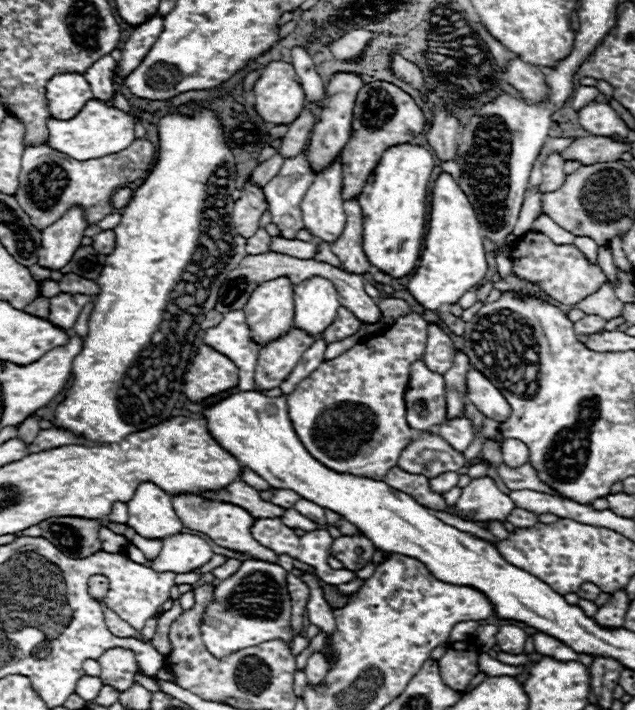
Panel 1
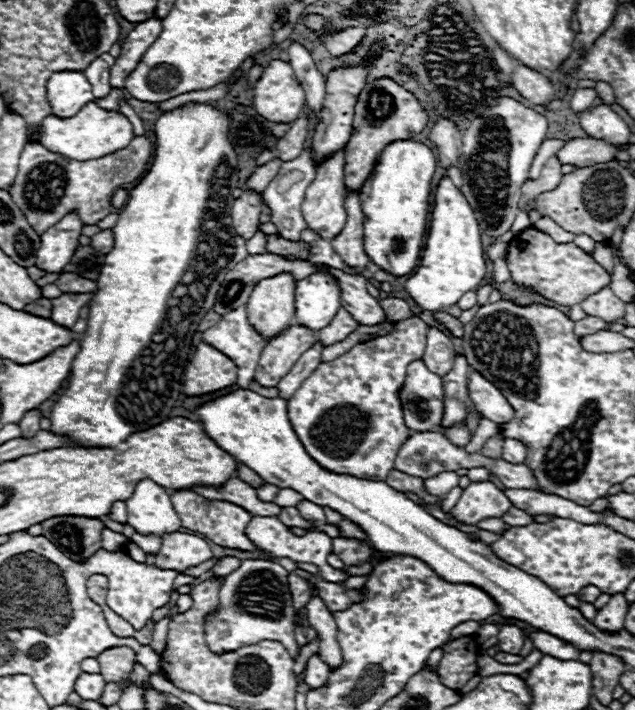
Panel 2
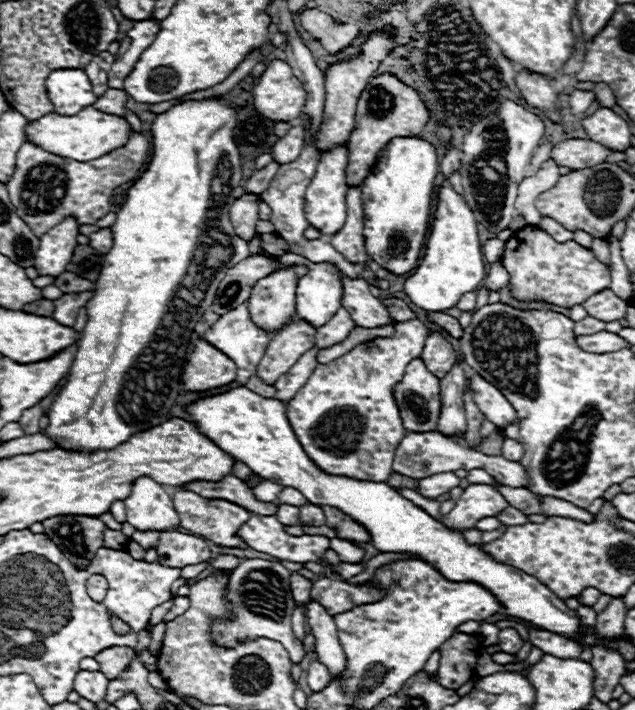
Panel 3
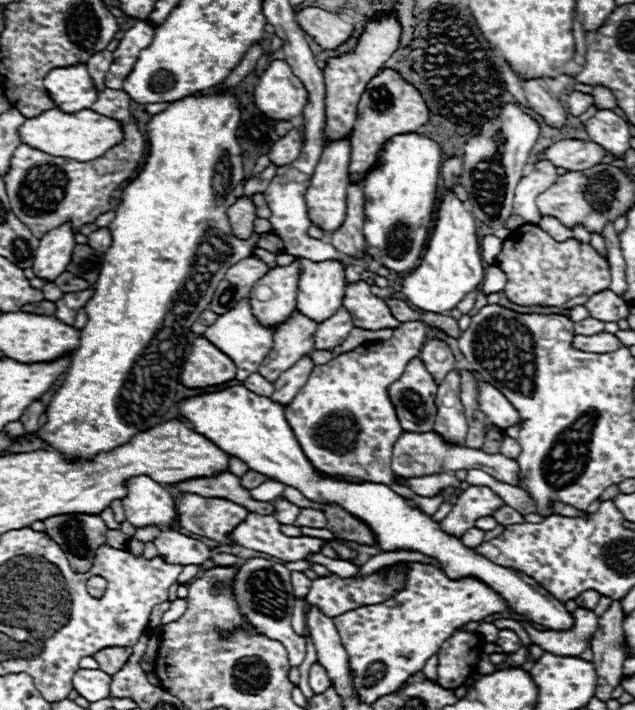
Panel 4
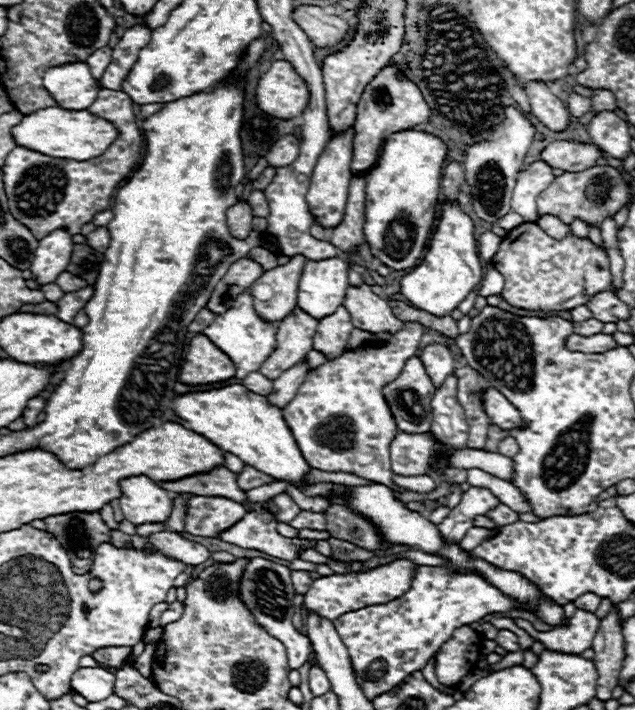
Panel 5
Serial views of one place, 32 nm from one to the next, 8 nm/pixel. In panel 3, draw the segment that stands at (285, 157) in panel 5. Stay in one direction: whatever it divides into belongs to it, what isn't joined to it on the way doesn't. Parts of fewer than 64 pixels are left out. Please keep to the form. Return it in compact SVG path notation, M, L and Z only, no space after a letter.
M300 120L296 126L292 126L288 130L288 134L284 138L280 138L274 148L272 148L272 156L276 162L280 164L286 164L286 162L292 162L300 156L302 148L306 146L306 122Z

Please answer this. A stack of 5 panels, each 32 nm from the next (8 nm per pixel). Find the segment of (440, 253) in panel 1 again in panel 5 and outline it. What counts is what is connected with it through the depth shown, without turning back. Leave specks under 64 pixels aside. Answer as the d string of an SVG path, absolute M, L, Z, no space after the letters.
M444 202L436 230L428 244L428 252L424 254L422 264L400 280L400 292L416 308L430 312L434 316L448 316L448 312L458 308L458 304L466 298L466 294L478 290L482 282L484 268L476 246L478 242L474 236L472 218L460 208L458 202L454 204Z

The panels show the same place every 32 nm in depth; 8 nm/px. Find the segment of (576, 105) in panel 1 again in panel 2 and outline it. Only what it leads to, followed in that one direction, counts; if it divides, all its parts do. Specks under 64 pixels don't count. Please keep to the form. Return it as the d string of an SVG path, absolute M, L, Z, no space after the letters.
M578 88L578 90L574 90L574 94L570 98L570 108L578 114L584 108L588 108L596 98L598 98L598 92L594 88Z

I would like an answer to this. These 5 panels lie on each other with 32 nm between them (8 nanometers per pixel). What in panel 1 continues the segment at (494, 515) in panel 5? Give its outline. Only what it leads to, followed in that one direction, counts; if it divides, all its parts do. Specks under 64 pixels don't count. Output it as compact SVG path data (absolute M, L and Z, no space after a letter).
M514 508L512 514L508 516L508 522L512 522L518 528L530 528L538 524L538 514L530 512L530 510L522 510L522 508Z

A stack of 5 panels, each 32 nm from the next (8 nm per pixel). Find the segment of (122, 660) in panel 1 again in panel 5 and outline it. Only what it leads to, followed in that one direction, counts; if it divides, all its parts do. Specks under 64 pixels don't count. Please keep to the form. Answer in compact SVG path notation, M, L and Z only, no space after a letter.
M108 646L108 648L100 648L96 650L92 656L106 668L120 668L128 656L132 654L130 646Z

